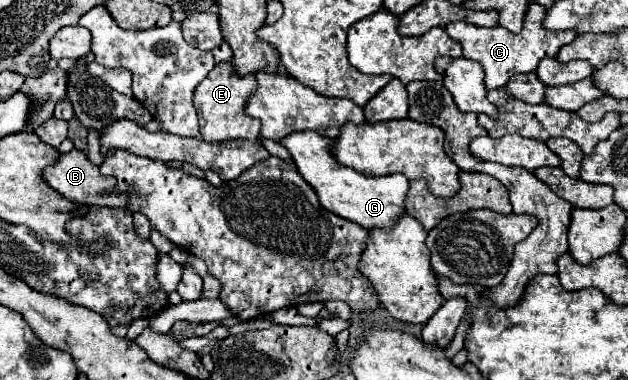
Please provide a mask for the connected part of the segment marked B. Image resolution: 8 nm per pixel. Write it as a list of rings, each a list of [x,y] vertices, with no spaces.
[[[72,149],[70,153],[60,155],[58,163],[56,165],[50,165],[44,171],[44,179],[60,195],[64,195],[66,199],[72,199],[76,203],[82,203],[82,205],[108,205],[108,207],[124,207],[124,205],[128,205],[130,193],[116,195],[112,191],[114,189],[114,179],[100,175],[98,167],[82,151],[78,151],[78,149]]]

